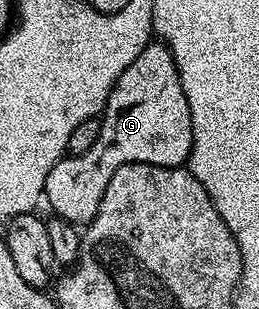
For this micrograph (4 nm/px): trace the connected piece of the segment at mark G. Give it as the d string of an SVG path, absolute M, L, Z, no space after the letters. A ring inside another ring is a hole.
M151 43L128 63L125 71L116 79L112 91L106 100L106 108L100 114L102 126L100 135L96 135L96 143L84 151L84 155L63 156L55 163L52 171L48 171L46 180L45 204L54 208L57 216L71 221L72 224L85 227L95 217L100 207L100 199L116 171L120 167L130 165L134 161L147 161L149 165L173 165L182 167L189 162L192 139L192 111L188 107L188 99L184 95L184 87L180 83L178 68L174 56L164 43Z

